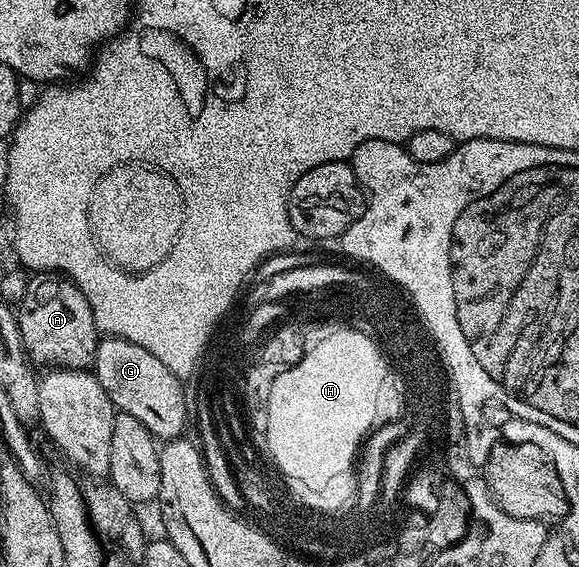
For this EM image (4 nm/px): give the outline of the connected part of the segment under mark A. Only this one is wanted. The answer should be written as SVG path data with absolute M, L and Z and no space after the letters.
M57 272L35 273L26 283L26 291L23 292L16 313L22 337L22 347L26 349L26 356L31 363L50 362L46 364L54 368L69 368L71 370L80 370L93 363L100 331L84 292L80 292L80 288L71 278Z

